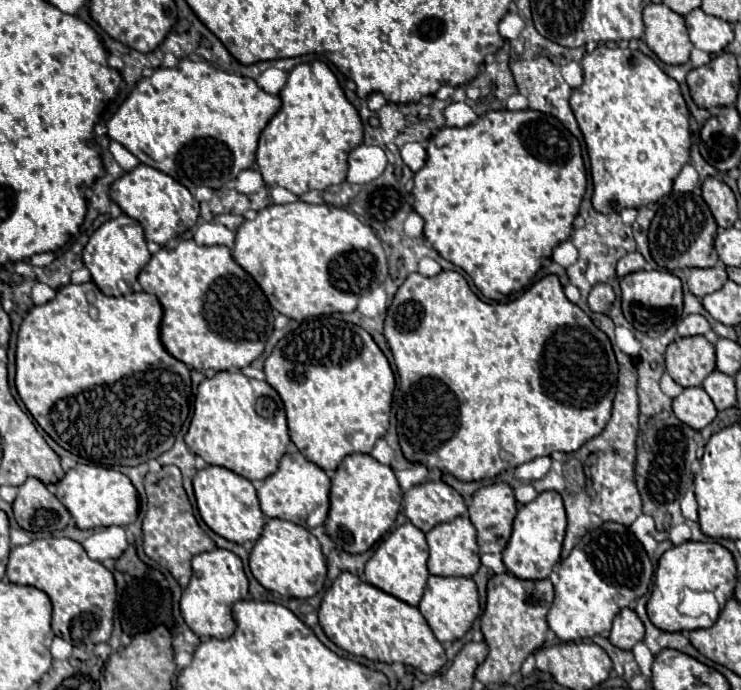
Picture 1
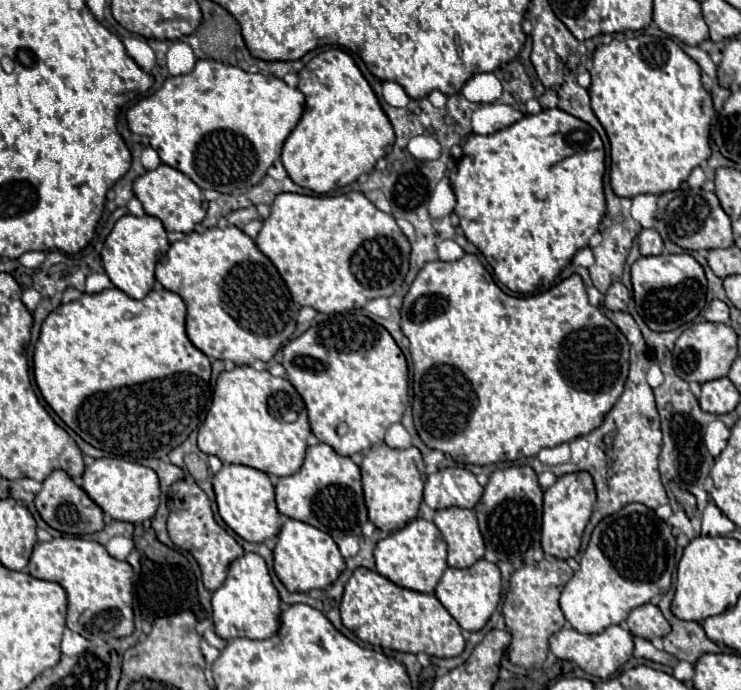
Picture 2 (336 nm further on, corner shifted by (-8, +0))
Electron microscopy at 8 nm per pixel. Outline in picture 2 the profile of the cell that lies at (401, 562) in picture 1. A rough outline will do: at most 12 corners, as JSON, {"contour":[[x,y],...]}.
{"contour":[[433,522],[377,542],[377,572],[431,594],[447,568]]}

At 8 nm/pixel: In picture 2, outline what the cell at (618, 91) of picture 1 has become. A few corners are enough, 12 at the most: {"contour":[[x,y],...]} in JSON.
{"contour":[[671,38],[599,46],[591,108],[617,196],[711,156],[711,94]]}

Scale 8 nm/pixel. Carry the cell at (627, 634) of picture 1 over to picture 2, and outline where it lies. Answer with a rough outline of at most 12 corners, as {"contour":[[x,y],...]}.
{"contour":[[655,604],[635,608],[627,618],[633,636],[651,640],[671,632]]}

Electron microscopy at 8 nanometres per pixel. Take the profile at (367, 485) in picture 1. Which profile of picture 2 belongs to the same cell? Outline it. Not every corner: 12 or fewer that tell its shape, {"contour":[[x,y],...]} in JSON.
{"contour":[[415,446],[361,462],[369,520],[393,532],[417,516],[427,472]]}

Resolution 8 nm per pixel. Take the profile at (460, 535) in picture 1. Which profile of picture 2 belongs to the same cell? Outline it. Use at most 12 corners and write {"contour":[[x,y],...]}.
{"contour":[[475,510],[435,512],[451,568],[485,556]]}

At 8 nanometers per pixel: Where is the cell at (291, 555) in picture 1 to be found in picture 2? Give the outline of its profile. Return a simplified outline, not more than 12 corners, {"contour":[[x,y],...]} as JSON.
{"contour":[[291,518],[275,572],[289,592],[327,588],[345,560],[327,532]]}

